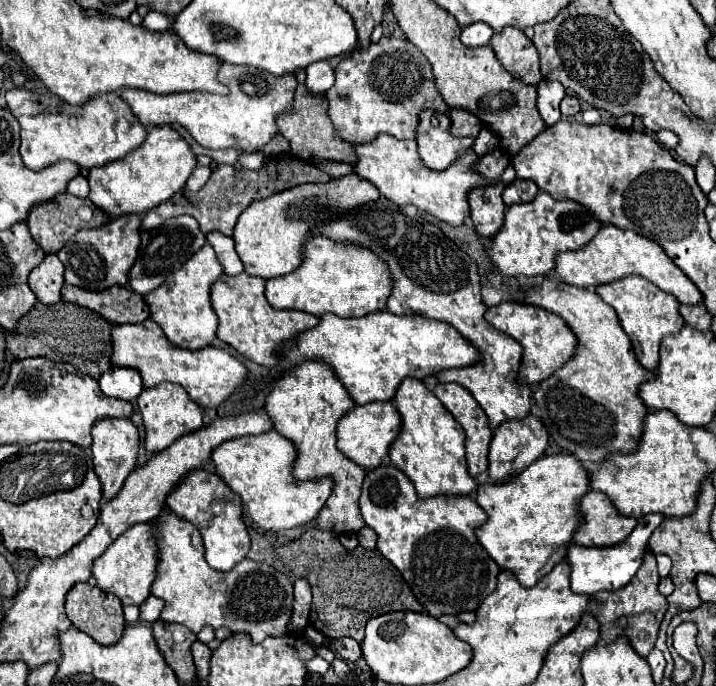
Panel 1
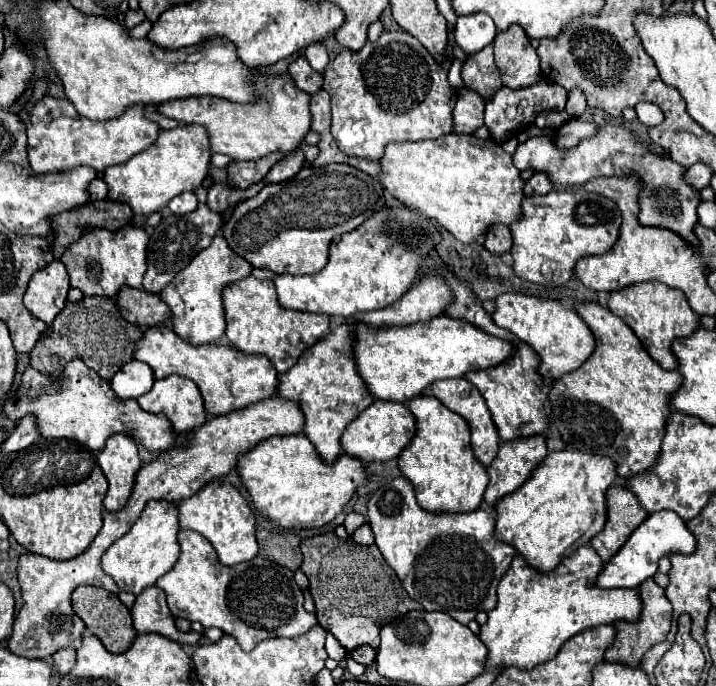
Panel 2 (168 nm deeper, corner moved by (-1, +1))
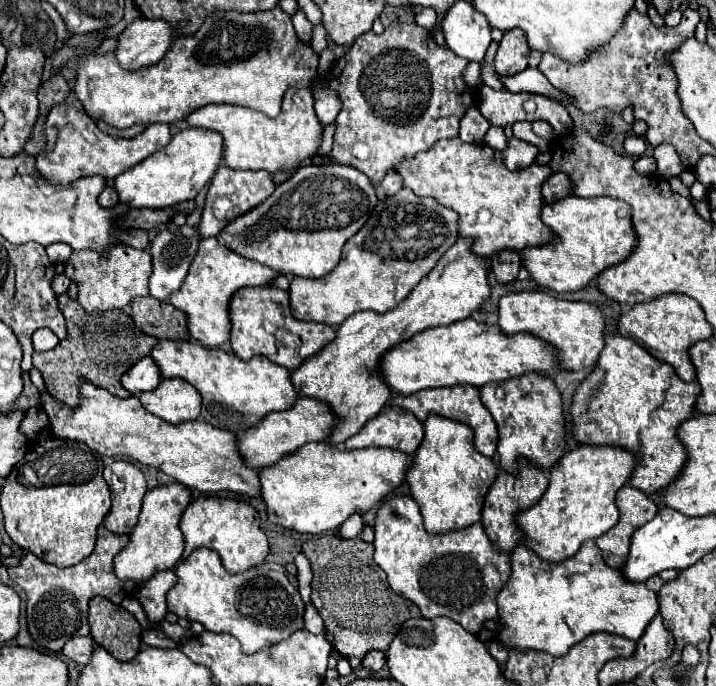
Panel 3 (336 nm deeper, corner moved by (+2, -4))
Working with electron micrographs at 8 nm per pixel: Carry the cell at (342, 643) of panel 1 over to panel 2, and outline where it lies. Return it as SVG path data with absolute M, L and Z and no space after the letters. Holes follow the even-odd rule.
M358 646L356 650L348 652L346 658L352 658L352 660L364 664L364 666L370 666L374 662L374 658L376 658L376 650L372 646Z

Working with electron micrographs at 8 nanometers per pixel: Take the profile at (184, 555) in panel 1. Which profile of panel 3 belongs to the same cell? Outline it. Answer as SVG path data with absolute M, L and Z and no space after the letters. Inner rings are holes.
M195 551L189 559L181 561L175 571L179 581L167 595L169 611L177 617L203 623L207 631L237 637L245 653L269 649L303 629L305 603L299 597L295 577L285 575L269 563L229 575L215 551Z

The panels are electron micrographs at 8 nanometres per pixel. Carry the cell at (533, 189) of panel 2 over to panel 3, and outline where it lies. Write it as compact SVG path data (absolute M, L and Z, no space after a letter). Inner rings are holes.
M555 173L543 185L543 199L545 199L545 203L553 203L553 201L565 199L569 195L573 195L573 181L565 173Z

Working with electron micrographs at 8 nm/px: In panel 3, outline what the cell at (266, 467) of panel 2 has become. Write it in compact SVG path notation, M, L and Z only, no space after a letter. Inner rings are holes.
M309 443L297 455L289 455L289 459L281 459L281 463L261 471L261 491L269 521L311 535L337 529L353 513L367 513L397 489L405 481L411 463L411 455L393 449L347 451L329 443Z

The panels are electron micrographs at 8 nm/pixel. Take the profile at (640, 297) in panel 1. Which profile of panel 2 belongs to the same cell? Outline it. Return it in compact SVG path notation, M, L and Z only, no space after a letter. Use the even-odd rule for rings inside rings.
M642 282L642 284L632 284L622 290L610 292L608 308L634 330L634 334L638 336L638 340L642 342L646 352L664 370L676 370L676 366L678 366L678 362L670 350L672 340L678 336L690 336L700 324L698 314L692 312L684 294L680 290L664 286L660 282Z

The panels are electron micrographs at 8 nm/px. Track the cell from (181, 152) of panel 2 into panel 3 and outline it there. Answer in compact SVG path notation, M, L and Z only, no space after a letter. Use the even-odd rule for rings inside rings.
M189 127L177 133L167 147L149 155L139 165L121 173L115 179L115 189L121 203L129 207L149 207L165 209L181 201L195 199L205 183L215 175L217 167L223 161L223 135L209 129Z

